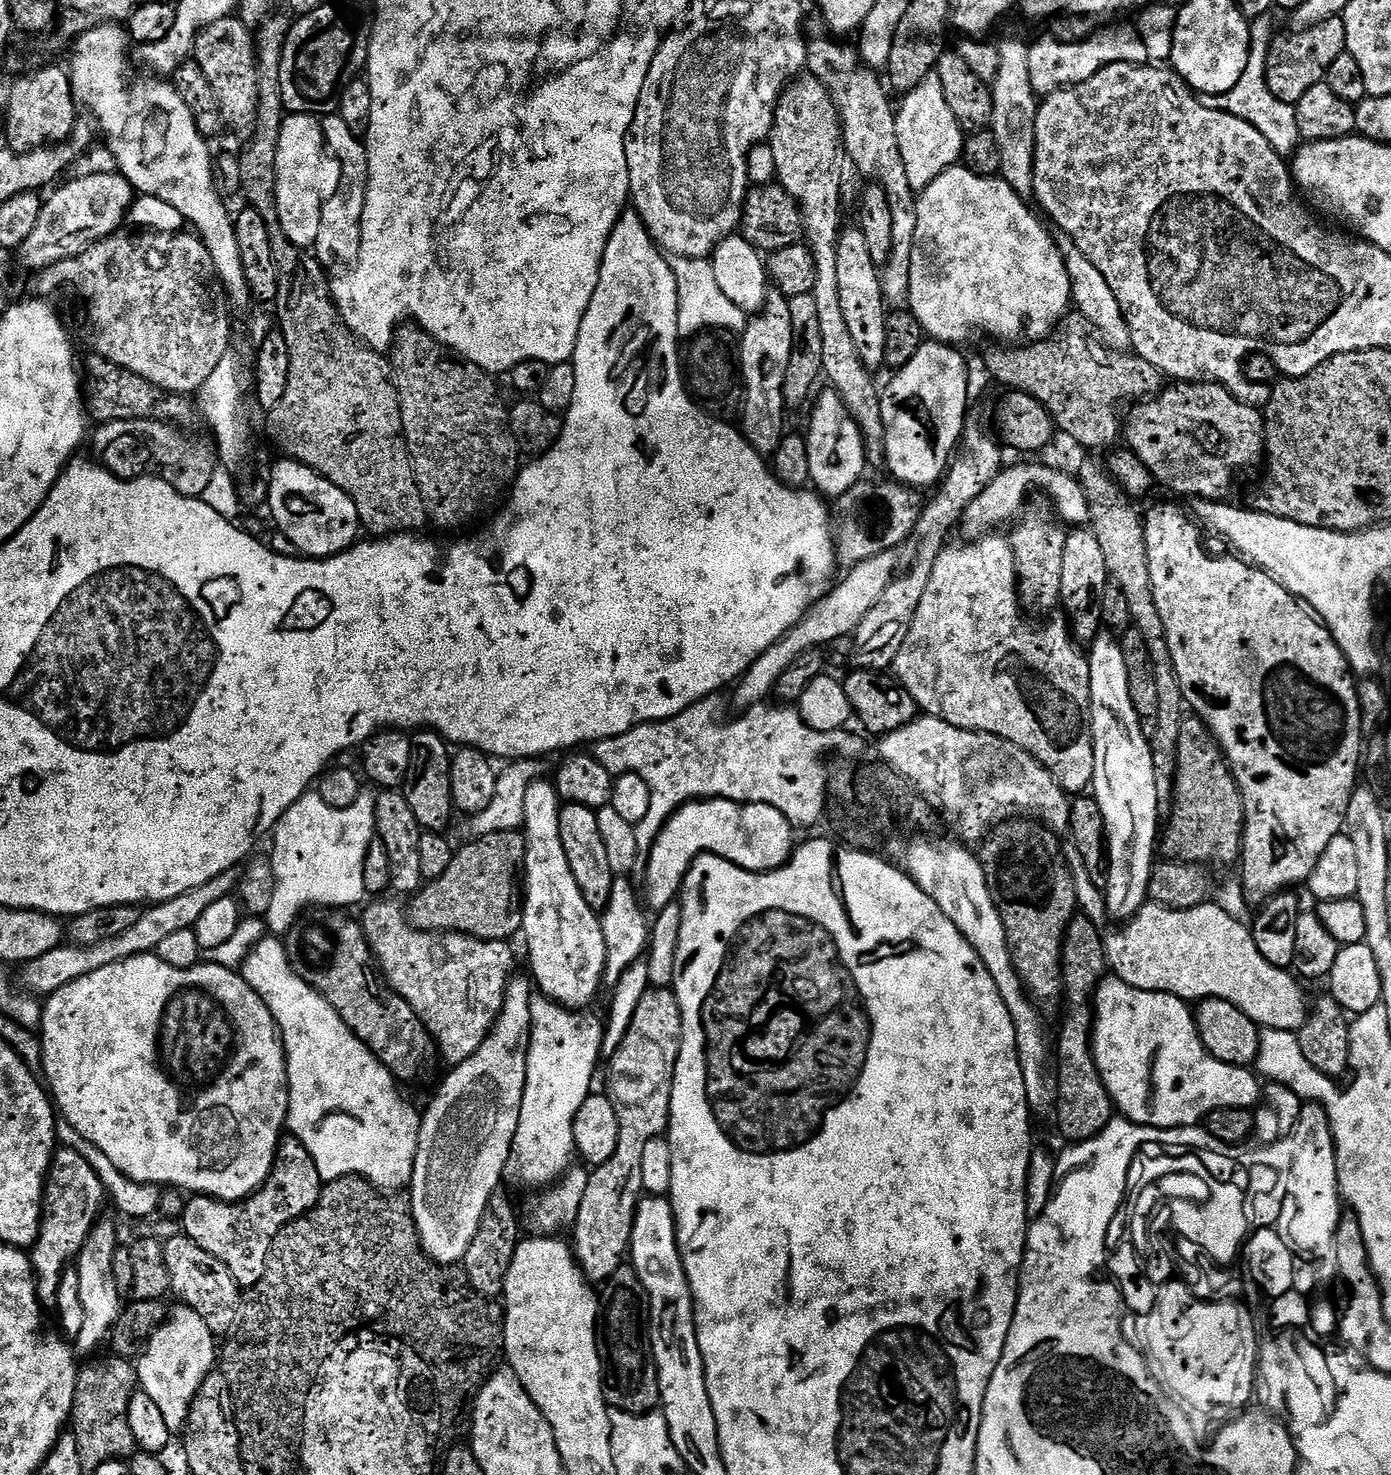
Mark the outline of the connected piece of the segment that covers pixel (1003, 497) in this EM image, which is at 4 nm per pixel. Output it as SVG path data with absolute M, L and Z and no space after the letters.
M1034 462L1034 464L1016 464L1013 468L1005 467L998 474L998 478L994 478L994 482L990 482L990 486L986 486L982 494L978 494L978 498L970 502L970 506L964 511L962 528L969 532L969 537L979 538L989 530L999 529L996 527L1006 523L1007 520L1015 521L1025 507L1024 495L1031 488L1041 488L1042 491L1048 492L1047 499L1057 517L1065 525L1084 526L1089 523L1088 500L1084 496L1079 479L1067 476L1066 473L1059 473L1058 470L1045 468L1040 462Z

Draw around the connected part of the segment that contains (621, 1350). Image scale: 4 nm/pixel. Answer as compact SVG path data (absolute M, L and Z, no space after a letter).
M622 1266L609 1280L603 1281L598 1299L600 1319L596 1322L596 1341L598 1358L604 1371L604 1401L608 1403L609 1409L629 1412L635 1416L645 1416L648 1412L657 1411L660 1403L660 1383L652 1353L652 1330L648 1326L648 1295L636 1271L631 1266Z

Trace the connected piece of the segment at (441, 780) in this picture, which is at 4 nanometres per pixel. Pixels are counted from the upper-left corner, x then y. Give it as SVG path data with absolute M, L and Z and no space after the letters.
M420 730L412 736L408 781L404 783L402 791L406 802L410 802L410 810L414 810L414 818L418 818L423 831L447 833L448 827L452 824L454 805L450 790L450 770L453 755L453 749L448 741L438 732Z

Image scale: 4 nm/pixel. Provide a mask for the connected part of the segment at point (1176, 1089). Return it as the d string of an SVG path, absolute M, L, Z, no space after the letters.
M1112 974L1101 980L1096 988L1094 997L1094 1027L1092 1029L1092 1053L1096 1056L1096 1065L1102 1074L1102 1082L1110 1094L1115 1111L1125 1120L1132 1120L1136 1124L1145 1124L1148 1128L1191 1128L1199 1125L1205 1116L1212 1113L1215 1108L1247 1108L1255 1109L1255 1104L1260 1100L1260 1084L1257 1073L1251 1067L1239 1068L1233 1064L1222 1062L1214 1058L1204 1048L1200 1035L1196 1029L1196 1017L1193 1009L1185 1001L1169 992L1151 992L1150 990L1138 990L1130 986L1119 976Z

